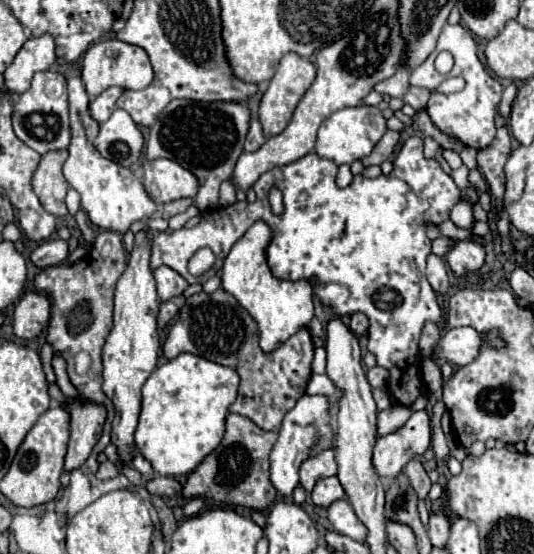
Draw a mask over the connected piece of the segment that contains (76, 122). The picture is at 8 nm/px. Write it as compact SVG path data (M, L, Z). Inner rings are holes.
M71 77L67 81L69 87L69 111L71 111L71 145L69 157L63 165L63 175L69 185L81 195L81 207L85 209L89 221L103 231L125 233L133 221L151 219L155 213L155 203L145 193L143 185L135 179L135 175L121 165L115 165L109 159L103 159L101 153L93 147L93 139L99 133L99 123L91 117L89 105L91 99L85 91L85 85L79 77Z

